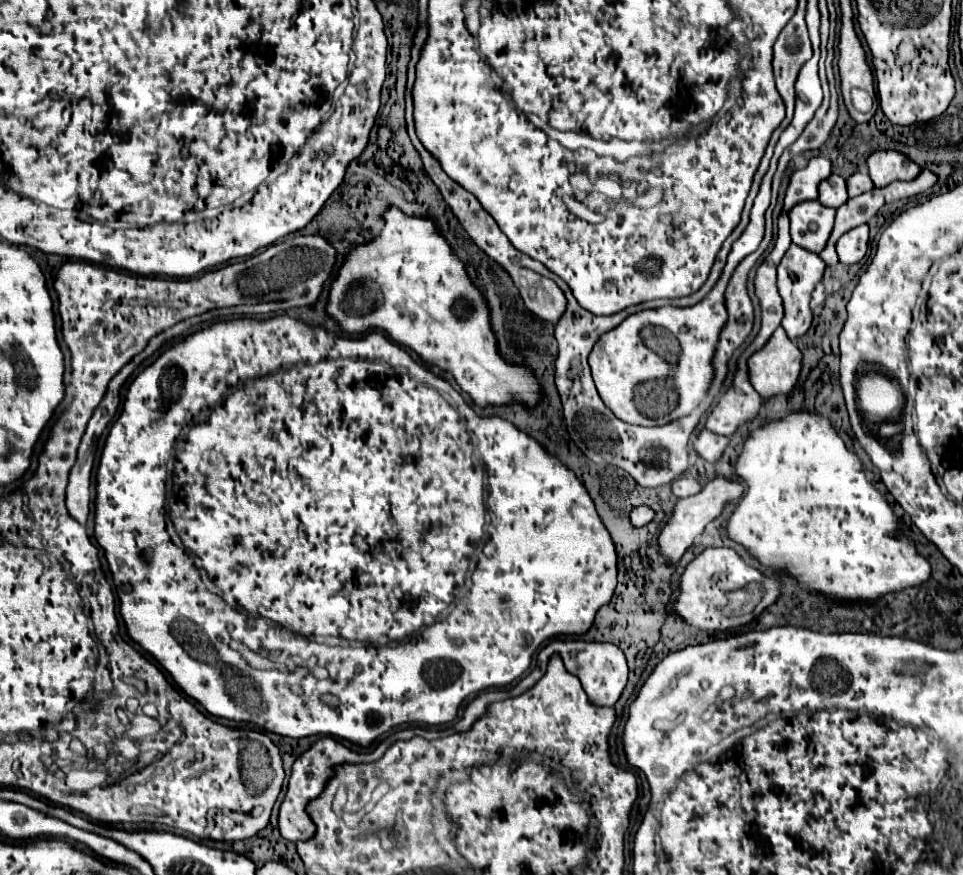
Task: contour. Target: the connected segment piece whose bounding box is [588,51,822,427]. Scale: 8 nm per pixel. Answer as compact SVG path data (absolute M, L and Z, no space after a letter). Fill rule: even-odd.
M814 51L812 59L806 61L798 73L796 81L796 111L792 123L784 129L780 135L780 141L774 149L774 157L770 161L770 169L762 179L760 191L754 199L752 211L750 211L750 223L746 231L740 235L738 241L734 241L732 251L728 255L728 261L722 269L720 279L716 285L710 289L710 293L696 305L692 307L660 307L660 309L644 309L640 313L628 315L618 327L612 331L604 333L598 343L594 345L588 363L592 369L592 379L596 383L596 389L606 403L606 407L612 409L612 413L632 425L662 425L674 419L680 419L688 415L700 399L706 395L710 383L712 383L712 357L714 357L714 347L718 341L718 333L724 327L728 313L724 307L724 291L728 285L728 279L736 265L750 255L752 251L758 249L762 237L764 237L764 213L770 205L770 183L772 175L776 171L776 163L786 147L790 147L796 137L800 137L804 125L814 117L814 111L822 103L822 87L818 79L818 59L820 51ZM668 331L674 337L672 341L678 341L678 355L672 357L672 349L668 345ZM670 395L676 395L674 405L670 405ZM658 409L668 409L668 413L658 413Z

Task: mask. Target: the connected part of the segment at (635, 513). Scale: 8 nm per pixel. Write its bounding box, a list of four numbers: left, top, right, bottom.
[630,505,654,527]

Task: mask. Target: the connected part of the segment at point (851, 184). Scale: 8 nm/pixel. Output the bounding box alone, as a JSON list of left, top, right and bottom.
[848,173,874,197]

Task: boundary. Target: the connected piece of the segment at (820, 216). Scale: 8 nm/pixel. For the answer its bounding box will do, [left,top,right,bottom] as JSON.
[788,201,836,253]

